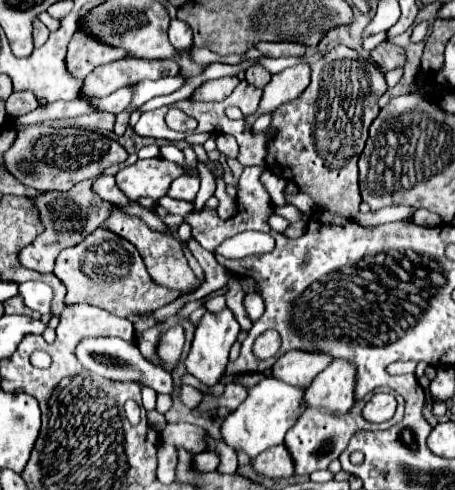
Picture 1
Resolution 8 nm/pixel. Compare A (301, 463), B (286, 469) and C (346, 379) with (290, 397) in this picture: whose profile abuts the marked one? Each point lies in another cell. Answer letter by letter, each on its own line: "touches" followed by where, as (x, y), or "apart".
A: touches (293, 425)
B: touches (267, 449)
C: touches (304, 399)

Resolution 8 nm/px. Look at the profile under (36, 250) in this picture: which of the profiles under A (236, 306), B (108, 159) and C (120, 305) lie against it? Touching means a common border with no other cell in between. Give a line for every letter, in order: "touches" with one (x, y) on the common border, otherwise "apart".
A: apart
B: touches (68, 189)
C: touches (72, 245)

